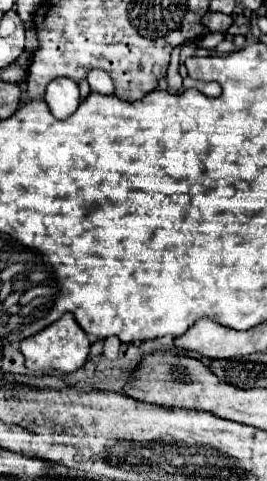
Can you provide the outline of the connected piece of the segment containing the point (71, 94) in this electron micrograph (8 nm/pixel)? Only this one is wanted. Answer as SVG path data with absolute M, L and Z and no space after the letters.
M59 77L47 85L45 103L49 105L49 111L53 113L53 117L57 119L71 117L71 113L75 113L75 109L79 107L79 101L81 101L79 87L71 79Z

